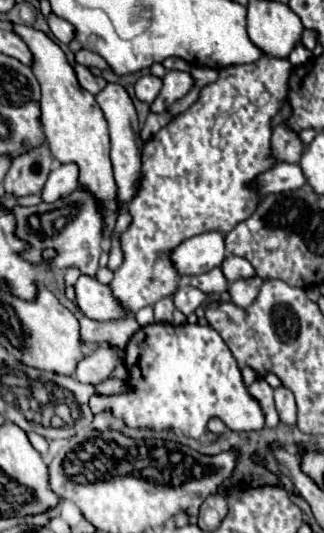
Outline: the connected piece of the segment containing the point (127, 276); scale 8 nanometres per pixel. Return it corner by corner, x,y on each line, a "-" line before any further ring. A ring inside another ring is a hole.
264,56
252,64
222,68
218,80
206,84
200,90
198,100
186,112
178,114
168,126
164,126
146,142
142,152
140,190
130,202
132,226
124,232
122,238
124,264
114,272
114,280
110,282
112,292
124,308
138,312
144,306
156,304
164,296
172,296
178,290
180,274
172,266
170,252
184,240
202,232
220,230
228,234
236,224
250,218
258,208
258,204
262,202
262,194
256,186
256,178
276,164
270,146
272,118
278,114
284,98
288,96
288,78
292,68
294,66
288,60
268,62
268,58
-
266,90
272,94
272,100
266,106
258,106
258,100
-
218,116
224,116
224,124
220,126
220,142
212,144
212,128

